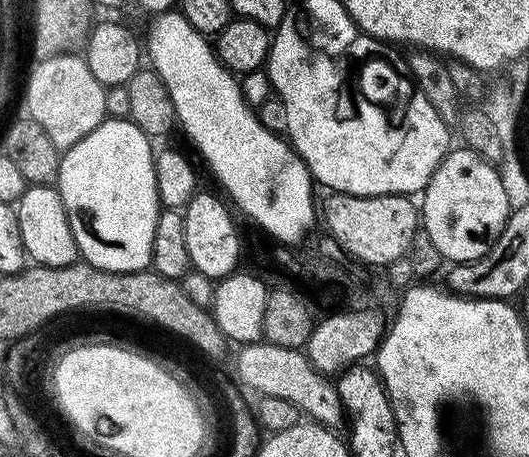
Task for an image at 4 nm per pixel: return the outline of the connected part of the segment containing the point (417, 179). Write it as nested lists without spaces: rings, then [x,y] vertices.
[[[273,38],[270,40],[270,56],[266,59],[264,70],[270,77],[270,85],[275,96],[282,98],[282,111],[286,114],[286,131],[288,142],[291,147],[297,151],[298,155],[306,163],[306,167],[310,170],[310,174],[315,184],[326,186],[330,191],[339,191],[340,193],[348,193],[349,195],[359,195],[360,197],[368,197],[369,195],[409,195],[425,191],[428,181],[432,177],[432,173],[442,163],[442,158],[446,156],[446,152],[451,150],[450,143],[451,128],[442,120],[440,113],[436,113],[436,109],[432,109],[432,105],[428,105],[428,97],[424,97],[424,93],[420,93],[417,87],[413,87],[406,97],[398,97],[396,101],[388,101],[388,117],[366,117],[368,107],[378,105],[378,95],[370,93],[368,99],[360,101],[360,87],[357,85],[356,95],[354,91],[348,91],[348,83],[346,77],[352,79],[356,77],[347,73],[347,75],[314,75],[310,73],[310,65],[300,65],[300,63],[292,63],[292,43],[280,43]]]

